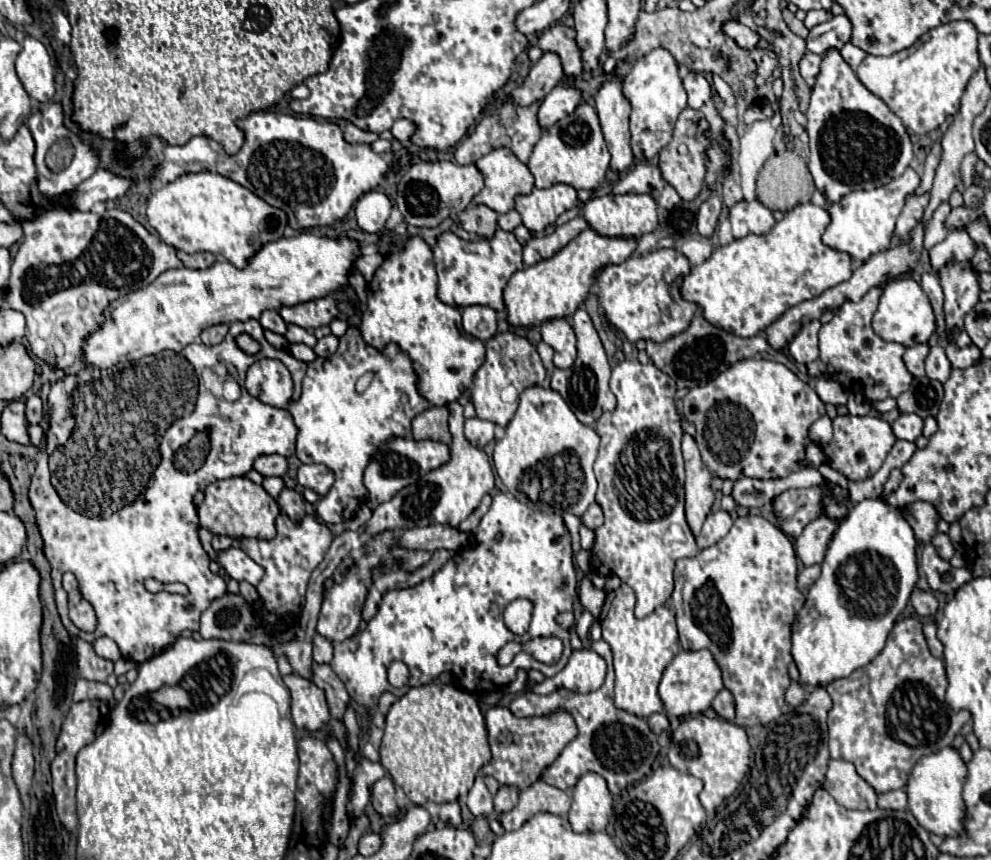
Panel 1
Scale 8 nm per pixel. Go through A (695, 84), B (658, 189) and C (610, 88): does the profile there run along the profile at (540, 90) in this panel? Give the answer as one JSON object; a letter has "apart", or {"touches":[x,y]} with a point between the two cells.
{"A":"apart","B":"apart","C":"apart"}

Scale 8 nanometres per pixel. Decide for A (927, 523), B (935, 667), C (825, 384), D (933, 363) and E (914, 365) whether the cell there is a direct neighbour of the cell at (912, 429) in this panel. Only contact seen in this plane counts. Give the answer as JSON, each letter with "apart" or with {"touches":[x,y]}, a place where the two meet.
{"A":"apart","B":"apart","C":"apart","D":"apart","E":"apart"}

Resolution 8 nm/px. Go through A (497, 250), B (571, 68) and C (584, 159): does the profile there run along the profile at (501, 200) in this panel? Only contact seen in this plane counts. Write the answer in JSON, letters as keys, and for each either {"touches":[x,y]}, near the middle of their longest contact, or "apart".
{"A":"apart","B":"apart","C":{"touches":[532,174]}}

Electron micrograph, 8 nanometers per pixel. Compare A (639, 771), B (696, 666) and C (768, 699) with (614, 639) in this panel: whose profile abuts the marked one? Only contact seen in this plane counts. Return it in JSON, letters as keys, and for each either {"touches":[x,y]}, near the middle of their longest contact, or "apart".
{"A":{"touches":[613,685]},"B":{"touches":[661,678]},"C":{"touches":[680,643]}}

